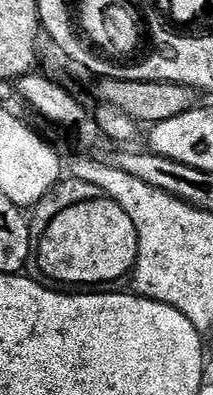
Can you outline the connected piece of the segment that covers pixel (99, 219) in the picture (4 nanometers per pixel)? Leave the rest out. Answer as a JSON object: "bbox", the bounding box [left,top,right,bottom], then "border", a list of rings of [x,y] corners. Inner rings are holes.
{"bbox":[36,199,138,286],"border":[[[105,199],[84,202],[80,206],[72,206],[72,210],[64,210],[64,214],[56,214],[56,218],[52,218],[52,226],[48,226],[48,230],[44,230],[42,239],[37,241],[36,264],[37,260],[39,266],[42,267],[52,279],[59,280],[62,284],[106,284],[102,286],[110,286],[113,285],[110,284],[113,280],[118,280],[121,276],[129,277],[131,273],[133,273],[134,266],[138,262],[138,231],[136,230],[136,226],[132,226],[132,218],[128,218],[128,214],[124,214],[124,210],[119,204],[109,204]]]}

